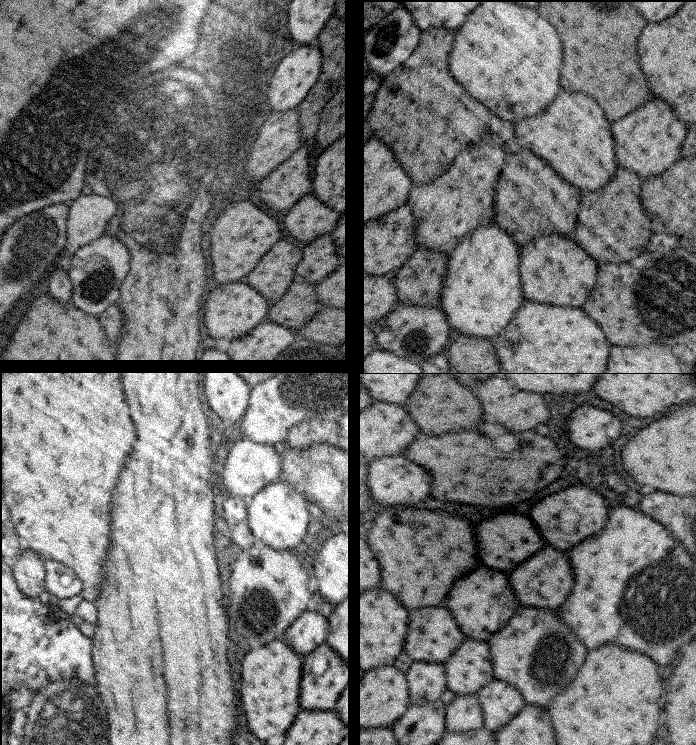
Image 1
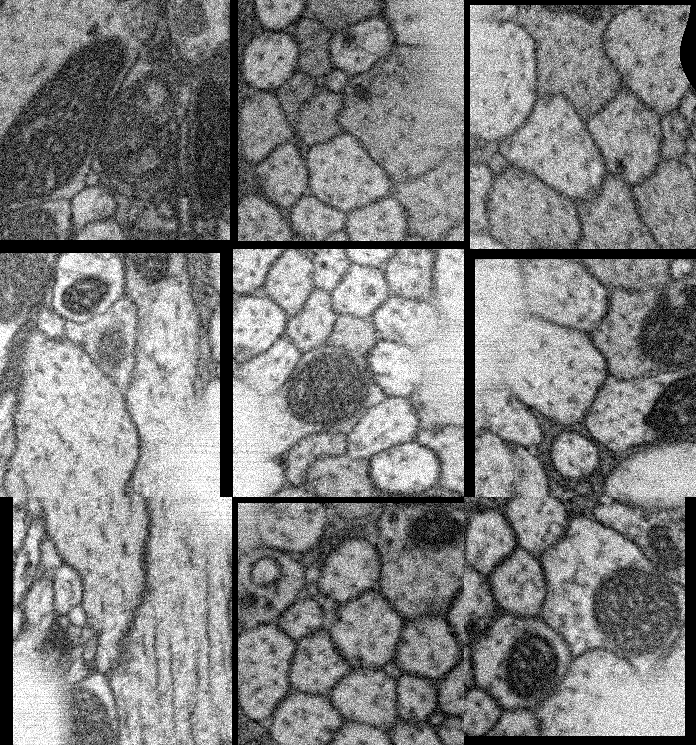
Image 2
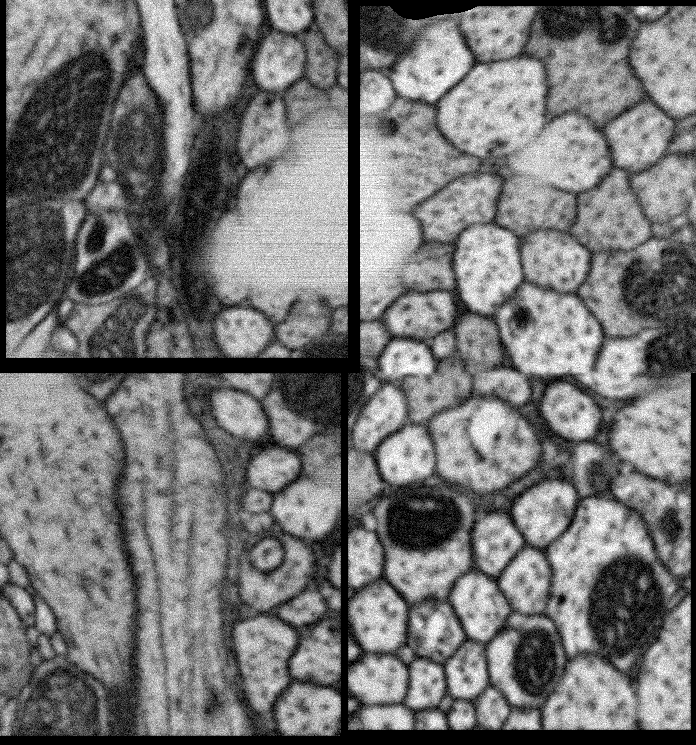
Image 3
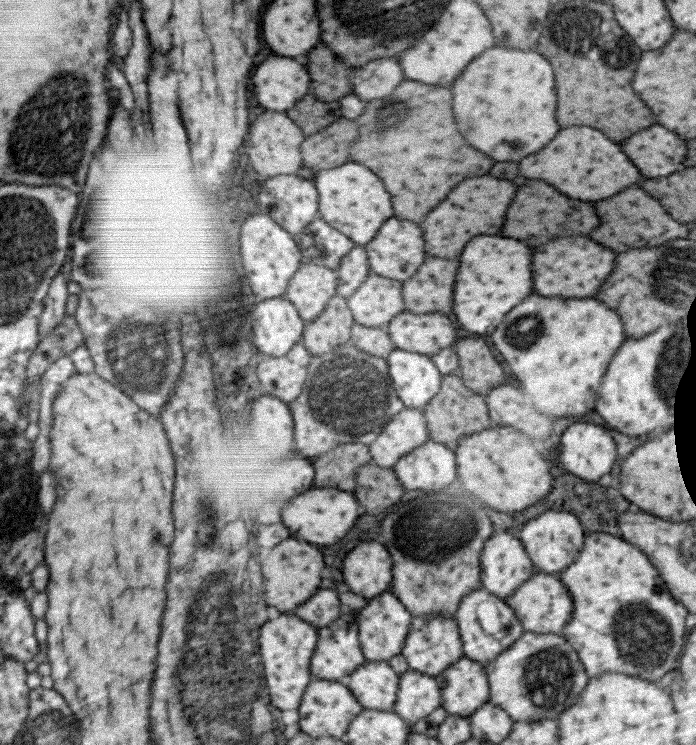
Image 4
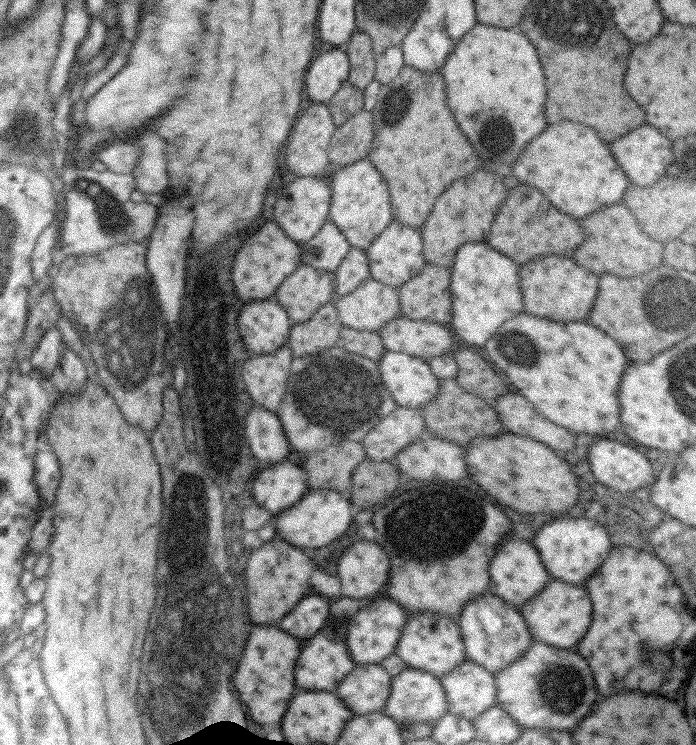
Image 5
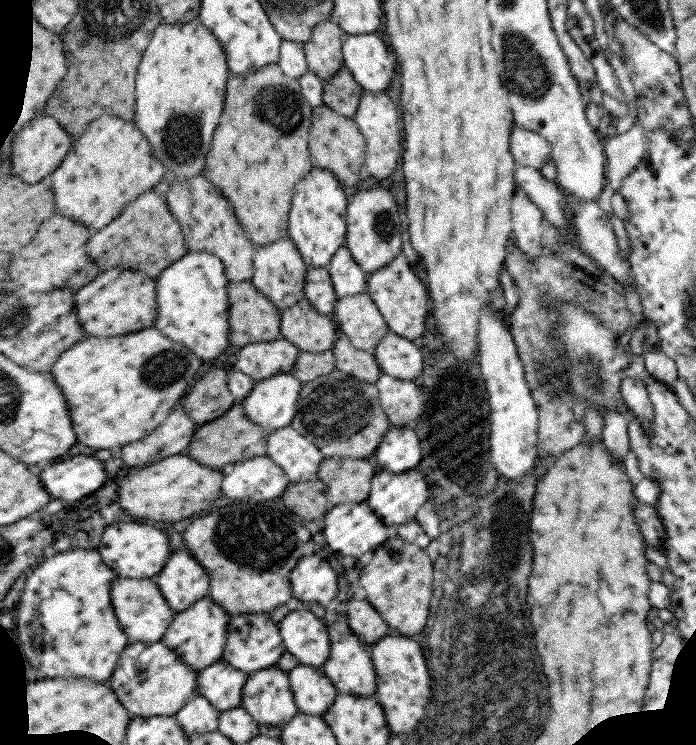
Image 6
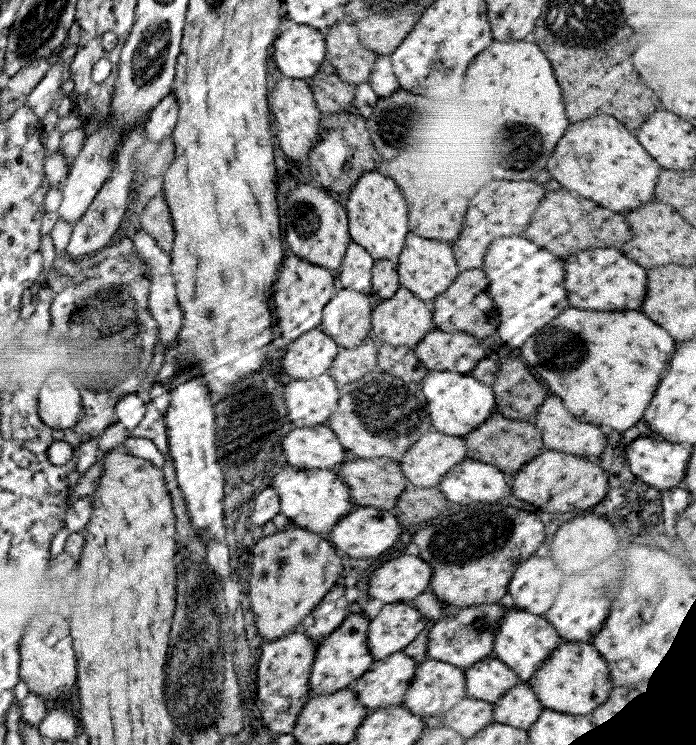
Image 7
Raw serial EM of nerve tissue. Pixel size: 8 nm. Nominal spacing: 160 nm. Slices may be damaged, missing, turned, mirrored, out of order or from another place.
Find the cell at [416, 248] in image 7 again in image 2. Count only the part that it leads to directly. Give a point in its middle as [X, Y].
[373, 232]

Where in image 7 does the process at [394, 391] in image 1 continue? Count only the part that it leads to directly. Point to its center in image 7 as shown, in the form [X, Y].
[457, 403]

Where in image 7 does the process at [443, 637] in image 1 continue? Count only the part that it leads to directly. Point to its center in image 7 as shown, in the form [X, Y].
[463, 636]

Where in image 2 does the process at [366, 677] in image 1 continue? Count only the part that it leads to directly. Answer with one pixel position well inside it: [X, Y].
[368, 697]

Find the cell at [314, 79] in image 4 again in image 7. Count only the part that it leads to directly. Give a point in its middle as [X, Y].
[350, 58]

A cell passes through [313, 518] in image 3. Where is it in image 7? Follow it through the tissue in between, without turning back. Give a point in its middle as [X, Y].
[366, 533]

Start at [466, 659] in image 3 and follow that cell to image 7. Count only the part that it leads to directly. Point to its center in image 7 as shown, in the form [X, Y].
[488, 679]

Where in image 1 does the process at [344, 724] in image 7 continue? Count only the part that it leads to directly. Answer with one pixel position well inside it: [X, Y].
[314, 737]

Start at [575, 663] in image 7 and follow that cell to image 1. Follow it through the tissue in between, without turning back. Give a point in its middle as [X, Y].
[531, 651]

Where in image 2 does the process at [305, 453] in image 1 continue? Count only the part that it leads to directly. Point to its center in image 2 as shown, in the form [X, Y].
[343, 482]

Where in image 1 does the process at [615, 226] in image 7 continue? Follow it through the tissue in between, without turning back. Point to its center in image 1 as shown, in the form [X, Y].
[529, 197]

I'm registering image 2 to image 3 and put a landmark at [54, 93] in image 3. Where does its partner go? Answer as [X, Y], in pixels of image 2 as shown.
[53, 95]

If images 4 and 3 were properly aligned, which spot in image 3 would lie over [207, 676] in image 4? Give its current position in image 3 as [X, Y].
[191, 668]

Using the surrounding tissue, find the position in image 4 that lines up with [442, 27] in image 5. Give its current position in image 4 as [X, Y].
[460, 49]

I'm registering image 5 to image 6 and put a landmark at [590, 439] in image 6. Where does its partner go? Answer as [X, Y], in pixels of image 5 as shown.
[110, 415]

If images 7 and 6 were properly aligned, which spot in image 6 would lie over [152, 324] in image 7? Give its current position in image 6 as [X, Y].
[535, 332]

